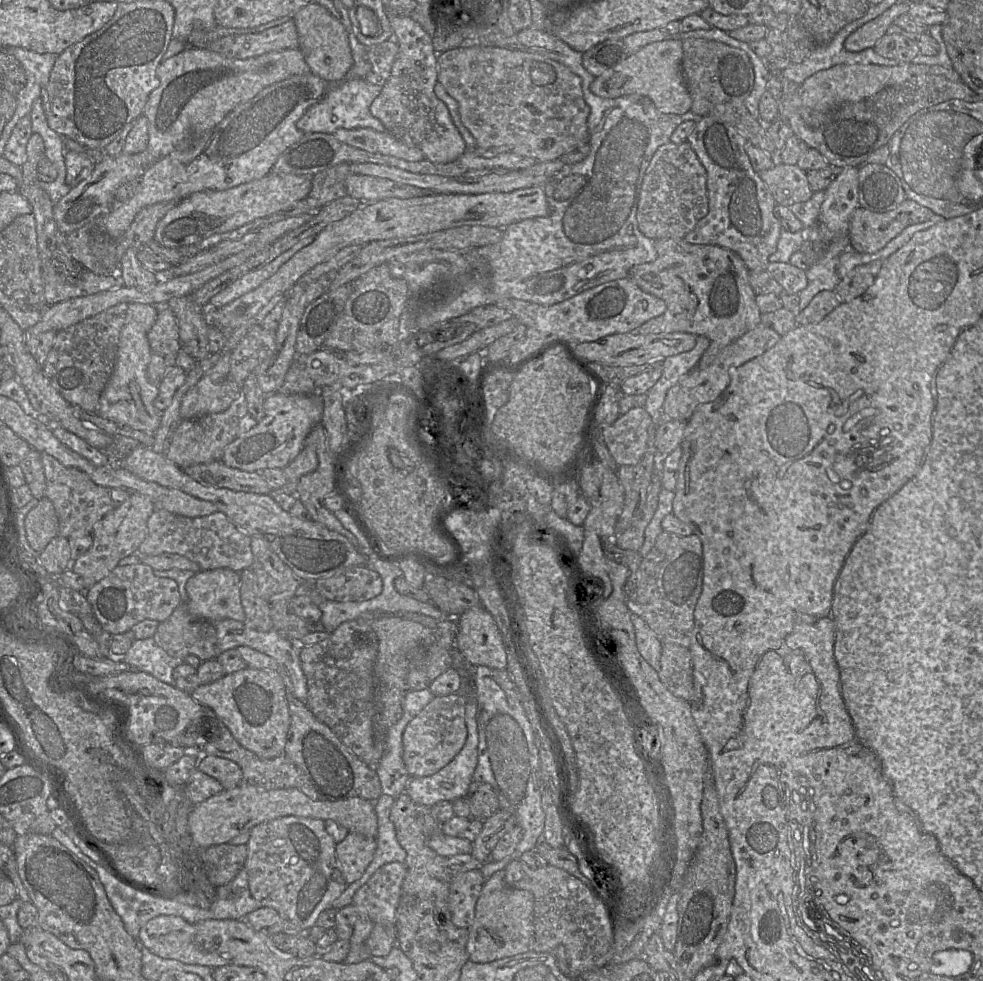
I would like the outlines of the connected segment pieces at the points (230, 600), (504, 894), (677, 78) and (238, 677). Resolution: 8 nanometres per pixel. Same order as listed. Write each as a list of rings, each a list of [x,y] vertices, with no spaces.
[[[231,569],[201,570],[186,583],[189,596],[187,608],[197,618],[216,623],[224,619],[245,622],[245,612],[240,598],[240,575]]]
[[[505,869],[485,881],[476,903],[475,917],[469,928],[466,945],[469,960],[488,963],[532,950],[534,936],[534,896],[527,890],[511,888],[505,883]]]
[[[666,39],[647,44],[596,77],[590,90],[604,98],[642,95],[648,97],[661,113],[685,114],[691,109],[692,99],[681,71],[682,54],[681,40]]]
[[[246,667],[219,680],[198,686],[192,698],[211,708],[244,748],[263,759],[272,759],[285,752],[290,732],[290,712],[286,685],[277,671]]]

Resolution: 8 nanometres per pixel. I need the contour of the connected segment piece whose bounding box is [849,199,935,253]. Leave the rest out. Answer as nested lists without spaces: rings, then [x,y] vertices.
[[[905,199],[889,212],[872,212],[857,207],[850,217],[849,247],[859,253],[875,253],[881,250],[906,227],[929,220],[935,213],[917,202]]]

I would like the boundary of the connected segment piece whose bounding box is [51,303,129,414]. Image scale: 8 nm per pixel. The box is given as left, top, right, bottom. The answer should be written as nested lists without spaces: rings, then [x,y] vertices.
[[[117,304],[56,333],[52,349],[57,352],[58,362],[52,385],[64,399],[89,413],[97,414],[101,393],[114,370],[128,305]]]

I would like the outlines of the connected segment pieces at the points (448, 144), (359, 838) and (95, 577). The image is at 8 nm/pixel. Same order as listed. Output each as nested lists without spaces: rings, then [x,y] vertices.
[[[388,11],[388,17],[399,51],[387,82],[370,105],[370,113],[396,139],[419,148],[426,160],[452,162],[467,151],[467,146],[453,123],[448,107],[434,93],[438,54],[434,50],[432,36],[408,15]]]
[[[355,832],[336,844],[336,856],[345,882],[349,885],[362,877],[374,858],[377,841]]]
[[[130,493],[119,506],[108,512],[93,526],[91,548],[75,561],[70,569],[79,574],[85,584],[85,591],[101,581],[119,565],[121,559],[135,554],[144,541],[148,531],[148,519],[155,510],[154,502],[147,496]]]

